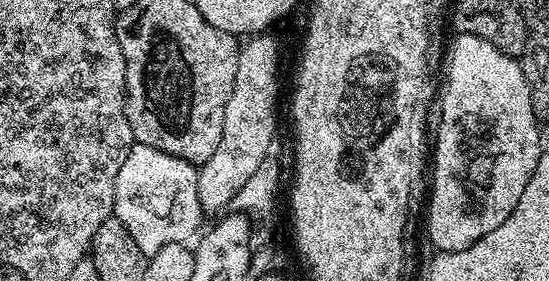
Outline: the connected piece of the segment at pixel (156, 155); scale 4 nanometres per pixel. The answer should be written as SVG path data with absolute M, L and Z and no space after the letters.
M135 143L128 157L124 157L124 165L120 165L120 173L116 173L113 218L122 222L124 229L132 233L132 241L136 241L136 245L140 245L140 249L147 253L158 251L164 245L186 243L190 238L193 240L194 230L201 225L204 218L198 197L198 167L180 157L172 157L160 149Z

